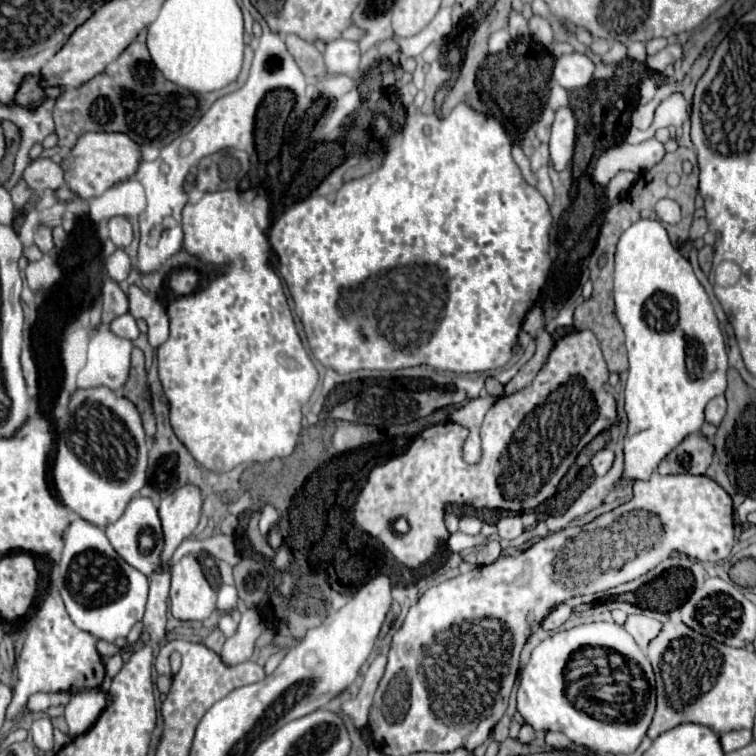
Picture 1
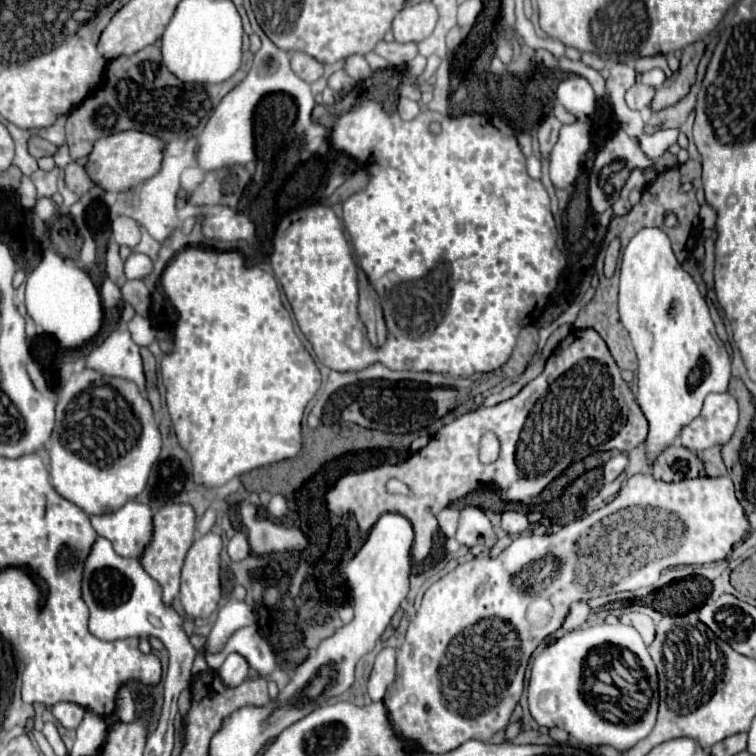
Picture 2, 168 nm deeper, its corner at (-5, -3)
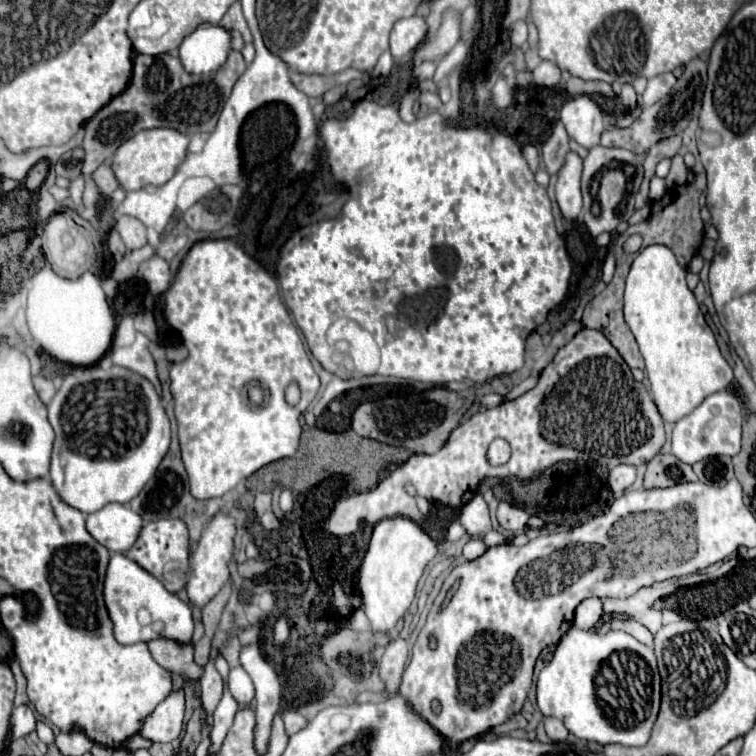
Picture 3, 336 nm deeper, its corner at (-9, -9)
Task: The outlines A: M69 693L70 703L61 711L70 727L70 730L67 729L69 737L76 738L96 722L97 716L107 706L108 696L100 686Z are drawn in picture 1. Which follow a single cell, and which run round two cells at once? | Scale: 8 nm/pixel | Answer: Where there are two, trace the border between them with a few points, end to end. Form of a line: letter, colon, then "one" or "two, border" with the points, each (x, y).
A: one

